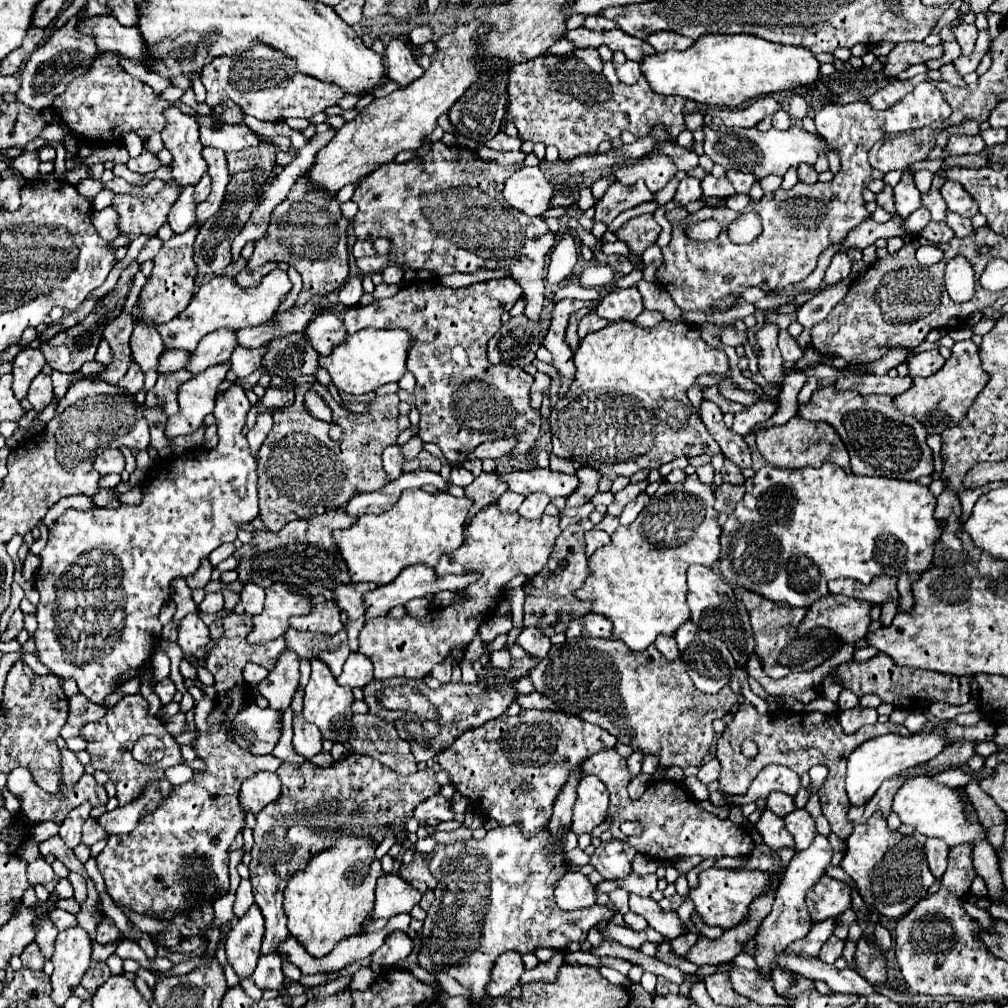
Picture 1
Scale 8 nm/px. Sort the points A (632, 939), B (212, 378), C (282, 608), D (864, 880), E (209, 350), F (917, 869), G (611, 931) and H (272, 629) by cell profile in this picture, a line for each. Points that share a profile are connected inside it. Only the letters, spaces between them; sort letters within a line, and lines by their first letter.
A G
B
C H
D F
E

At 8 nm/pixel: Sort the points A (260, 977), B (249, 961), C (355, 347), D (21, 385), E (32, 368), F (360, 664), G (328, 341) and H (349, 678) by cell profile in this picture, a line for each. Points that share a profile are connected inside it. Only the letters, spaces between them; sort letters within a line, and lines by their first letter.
A
B
C
D E
F H
G

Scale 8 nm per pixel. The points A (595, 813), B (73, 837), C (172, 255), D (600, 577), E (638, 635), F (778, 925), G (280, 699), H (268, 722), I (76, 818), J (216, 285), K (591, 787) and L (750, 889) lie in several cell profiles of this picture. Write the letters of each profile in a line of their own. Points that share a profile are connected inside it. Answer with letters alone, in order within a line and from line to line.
A K
B I
C
D E
F
G
H
J
L

